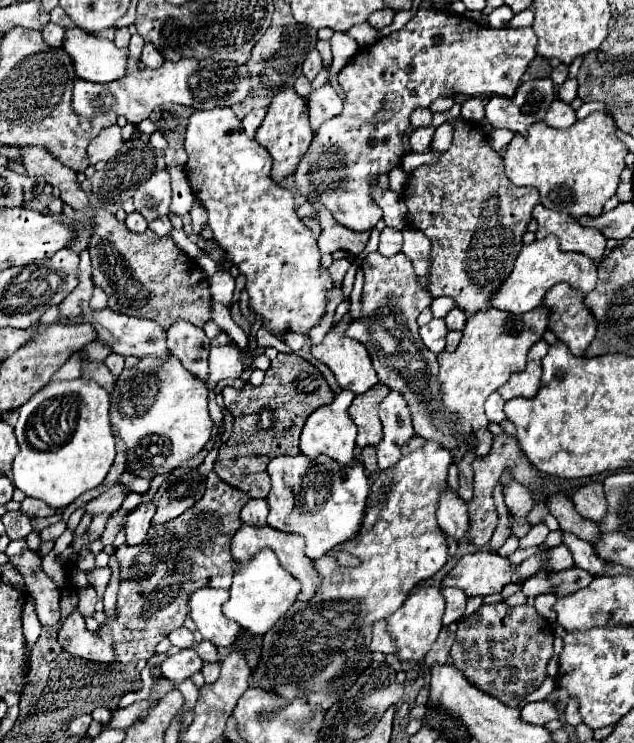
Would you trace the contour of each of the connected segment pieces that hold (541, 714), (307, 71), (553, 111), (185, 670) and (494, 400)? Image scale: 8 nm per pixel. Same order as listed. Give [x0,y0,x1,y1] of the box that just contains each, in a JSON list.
[[520,702,558,724],[302,50,324,80],[544,100,576,128],[162,650,202,684],[486,392,506,422]]

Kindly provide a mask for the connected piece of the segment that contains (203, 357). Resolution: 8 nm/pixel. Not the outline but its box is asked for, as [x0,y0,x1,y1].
[166,322,210,382]

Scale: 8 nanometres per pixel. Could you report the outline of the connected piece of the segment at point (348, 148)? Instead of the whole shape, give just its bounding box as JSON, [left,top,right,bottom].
[294,8,536,232]

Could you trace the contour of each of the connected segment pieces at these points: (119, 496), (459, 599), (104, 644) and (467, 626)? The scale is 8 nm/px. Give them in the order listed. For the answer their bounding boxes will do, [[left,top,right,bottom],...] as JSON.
[[84,486,130,516],[442,588,466,626],[58,472,250,664],[450,602,554,704]]

